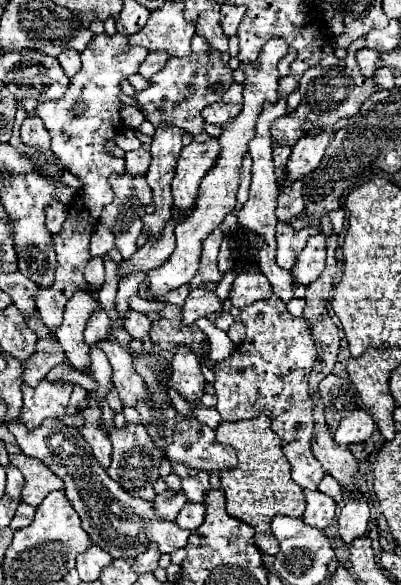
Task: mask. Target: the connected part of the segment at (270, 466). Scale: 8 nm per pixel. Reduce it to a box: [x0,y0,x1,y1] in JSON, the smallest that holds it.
[216,414,306,556]

